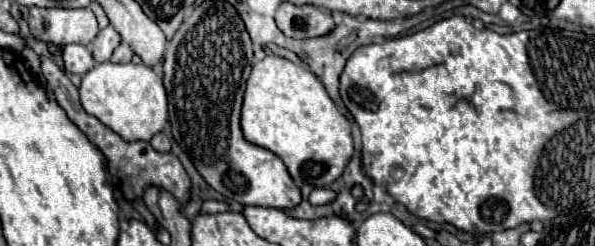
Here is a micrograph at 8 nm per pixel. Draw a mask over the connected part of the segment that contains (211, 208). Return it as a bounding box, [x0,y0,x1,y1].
[201,199,231,213]

